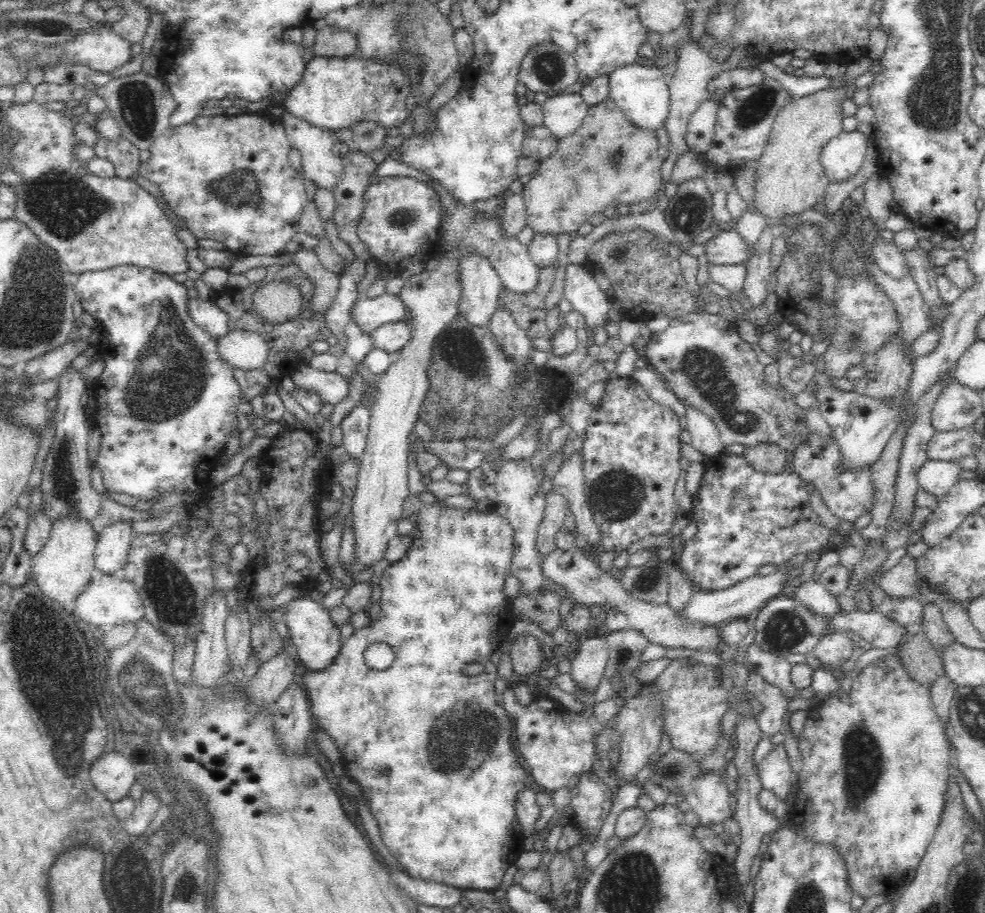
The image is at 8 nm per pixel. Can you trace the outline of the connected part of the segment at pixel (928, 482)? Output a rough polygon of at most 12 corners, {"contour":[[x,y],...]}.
{"contour":[[928,460],[918,470],[921,488],[938,497],[958,482],[958,461]]}

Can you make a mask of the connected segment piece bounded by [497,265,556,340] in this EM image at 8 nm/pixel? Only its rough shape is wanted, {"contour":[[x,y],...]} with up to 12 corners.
{"contour":[[538,267],[534,290],[500,288],[506,308],[530,339],[547,335],[546,298],[556,269]]}

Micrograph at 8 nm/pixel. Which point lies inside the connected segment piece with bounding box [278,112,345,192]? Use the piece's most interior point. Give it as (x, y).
(324, 168)

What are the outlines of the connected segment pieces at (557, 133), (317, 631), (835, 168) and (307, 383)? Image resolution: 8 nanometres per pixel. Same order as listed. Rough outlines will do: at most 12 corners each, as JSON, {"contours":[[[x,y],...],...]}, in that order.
{"contours":[[[580,93],[549,96],[543,125],[557,139],[572,134],[589,108]],[[305,593],[276,608],[306,669],[342,644],[330,610]],[[842,131],[822,149],[826,176],[846,180],[867,158],[868,137]],[[304,364],[291,375],[294,389],[335,405],[349,382],[336,372]]]}

